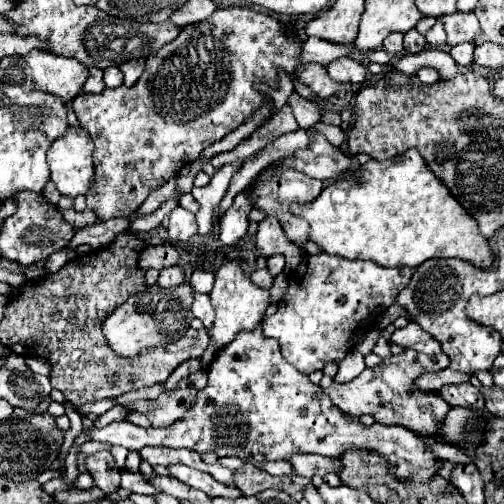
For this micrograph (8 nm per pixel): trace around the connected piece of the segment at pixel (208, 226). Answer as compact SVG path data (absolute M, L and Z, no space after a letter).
M241 160L235 162L235 164L227 164L221 170L215 172L215 176L211 178L211 182L207 186L193 188L193 196L201 204L201 210L197 212L197 224L199 224L199 234L201 236L207 236L207 238L211 236L213 216L217 212L217 206L219 206L221 198L227 192L227 186L229 186L229 180L231 180L233 172L239 170L239 166L241 166Z

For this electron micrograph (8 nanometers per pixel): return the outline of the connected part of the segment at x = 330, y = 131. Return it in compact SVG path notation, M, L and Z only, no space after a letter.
M317 122L315 124L315 130L317 132L321 132L331 144L335 144L335 146L341 146L343 142L345 142L345 132L339 128L339 126L327 126L327 124L323 124L323 122Z

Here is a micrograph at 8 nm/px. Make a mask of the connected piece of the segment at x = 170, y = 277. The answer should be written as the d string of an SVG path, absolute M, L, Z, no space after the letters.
M171 266L171 268L165 268L161 270L161 276L159 276L159 286L161 288L175 288L179 286L181 282L185 280L185 272L179 268L179 266Z

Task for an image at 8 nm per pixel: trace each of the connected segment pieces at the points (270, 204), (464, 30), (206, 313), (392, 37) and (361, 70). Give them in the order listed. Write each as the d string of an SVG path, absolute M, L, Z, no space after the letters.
M271 168L271 170L265 170L251 186L249 186L249 194L251 194L251 200L255 202L257 208L261 208L267 216L275 216L283 230L287 232L289 240L303 246L307 242L307 222L305 220L299 220L297 216L291 216L289 212L289 204L299 203L307 204L312 202L322 192L324 186L323 182L319 180L313 180L309 178L307 174L303 172L297 172L297 170L291 170L291 168Z
M453 12L449 16L443 16L441 20L447 32L449 46L471 42L479 34L479 20L473 16L473 12Z
M195 294L191 312L193 312L195 318L199 318L199 320L203 322L205 330L211 328L213 320L215 320L215 312L213 312L213 308L211 308L211 304L209 304L209 296L207 296L207 294Z
M395 32L395 34L389 34L383 42L383 48L389 52L389 54L401 54L403 52L403 34Z
M341 56L337 60L333 60L329 66L327 66L327 72L333 80L339 80L339 82L365 82L367 78L367 70L363 64L347 58L347 56Z

